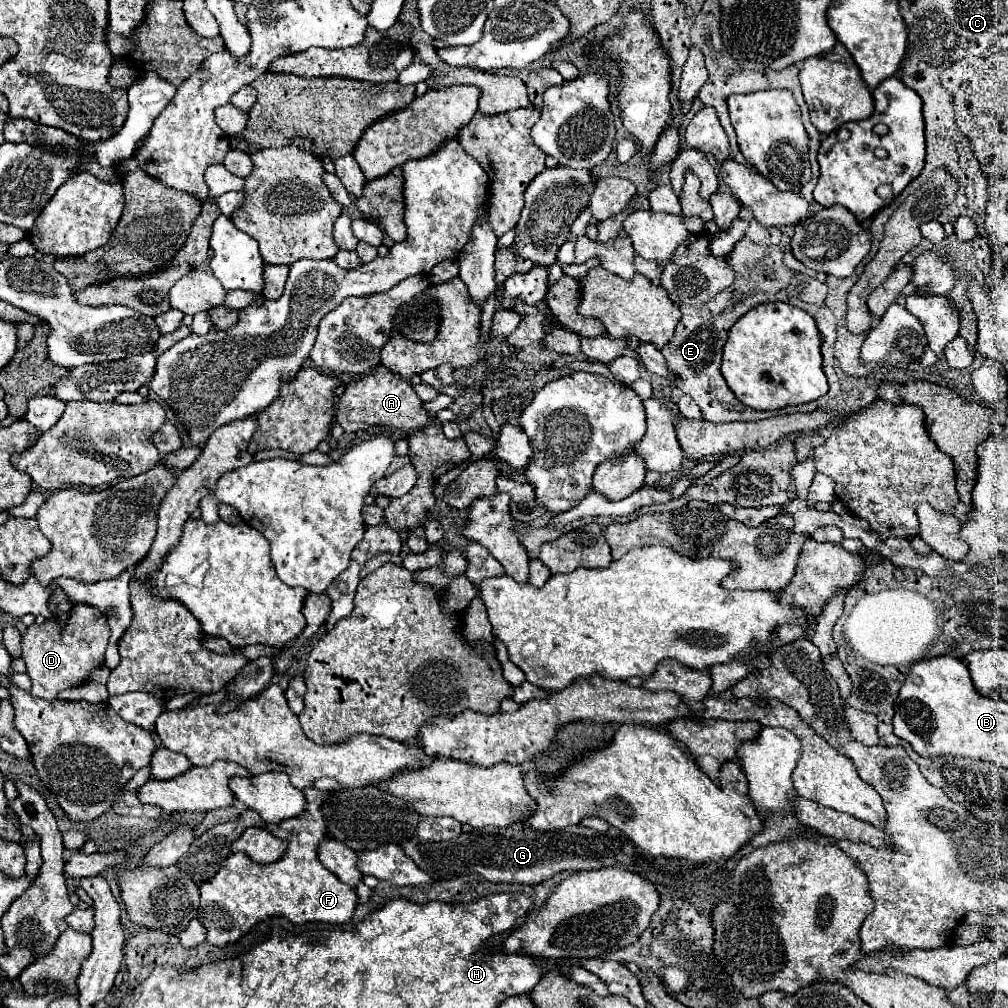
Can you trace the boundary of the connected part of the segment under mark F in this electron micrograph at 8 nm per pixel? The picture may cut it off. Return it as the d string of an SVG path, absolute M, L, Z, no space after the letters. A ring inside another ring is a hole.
M308 787L304 793L308 801L306 813L296 819L282 821L270 829L276 837L288 841L288 851L280 861L270 865L256 865L248 855L234 853L226 859L212 881L200 885L200 907L196 917L206 927L210 945L224 947L228 945L226 943L234 943L250 933L260 921L274 915L286 917L294 925L310 921L346 923L352 919L358 903L356 891L330 873L316 855L320 841L328 839L324 815L320 813L320 805L324 805L328 791Z

